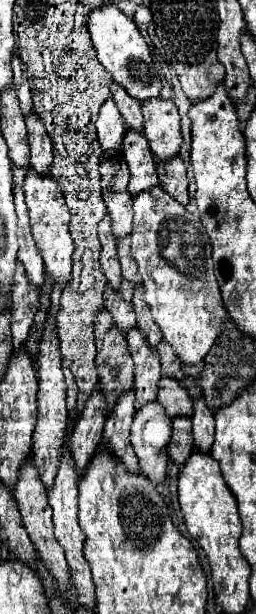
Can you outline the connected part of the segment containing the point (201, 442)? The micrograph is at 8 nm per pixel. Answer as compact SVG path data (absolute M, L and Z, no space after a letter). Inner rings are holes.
M200 399L194 401L192 435L194 435L194 447L202 453L208 453L214 443L214 415Z

